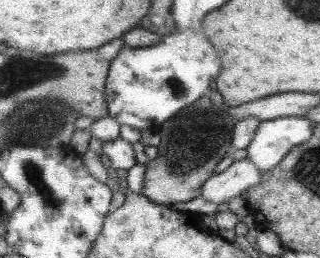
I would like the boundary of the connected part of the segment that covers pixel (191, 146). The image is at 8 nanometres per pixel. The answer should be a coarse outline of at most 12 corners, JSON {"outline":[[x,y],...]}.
{"outline":[[207,96],[157,130],[143,195],[202,196],[232,154],[237,120]]}

